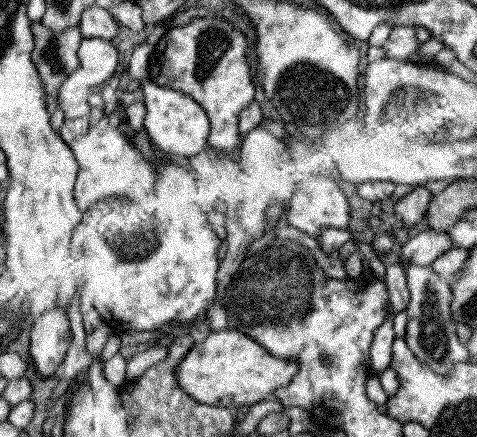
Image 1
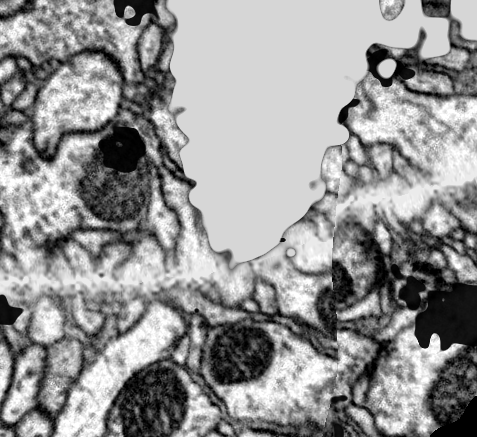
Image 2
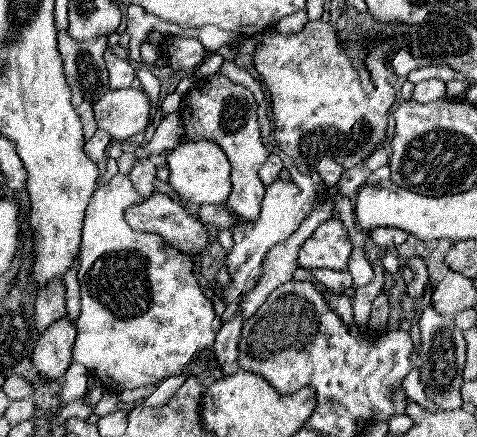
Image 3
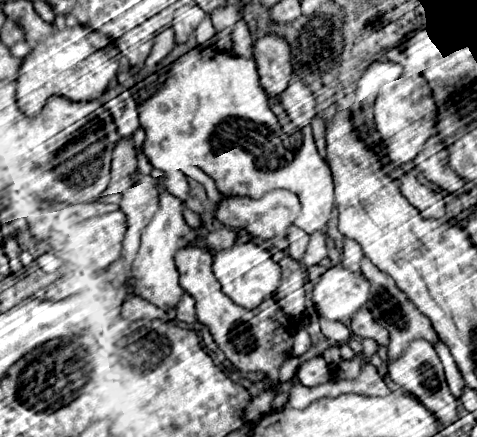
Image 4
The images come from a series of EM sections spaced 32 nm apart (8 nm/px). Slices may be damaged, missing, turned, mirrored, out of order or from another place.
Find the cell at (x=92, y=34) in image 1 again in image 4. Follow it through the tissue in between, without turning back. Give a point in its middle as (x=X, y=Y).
(x=363, y=325)

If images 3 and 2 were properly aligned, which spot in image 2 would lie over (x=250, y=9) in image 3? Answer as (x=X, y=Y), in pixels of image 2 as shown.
(x=399, y=364)

